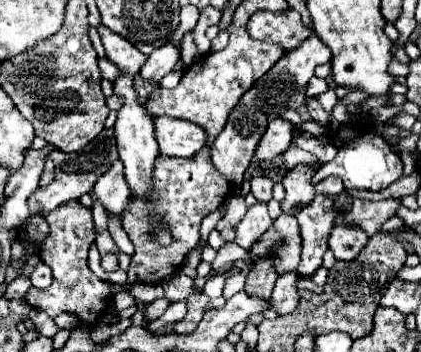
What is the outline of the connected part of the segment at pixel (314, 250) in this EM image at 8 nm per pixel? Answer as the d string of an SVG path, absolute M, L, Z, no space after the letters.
M314 196L308 206L298 206L292 212L300 224L302 234L302 262L298 266L298 274L308 278L320 268L322 256L328 250L334 208L330 198Z

